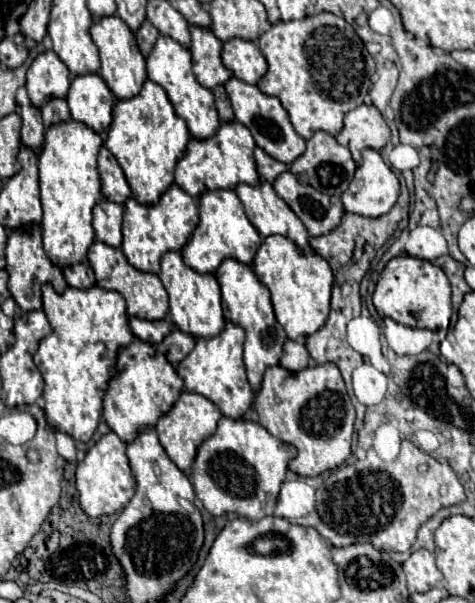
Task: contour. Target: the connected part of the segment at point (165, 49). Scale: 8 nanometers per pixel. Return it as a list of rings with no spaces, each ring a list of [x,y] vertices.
[[[158,37],[150,57],[146,59],[146,69],[148,69],[148,79],[158,83],[168,93],[168,99],[174,105],[176,115],[186,121],[190,135],[194,139],[202,141],[216,133],[216,129],[220,127],[220,117],[214,107],[214,97],[206,87],[202,87],[196,81],[196,77],[192,73],[192,59],[190,59],[188,49],[184,49],[180,43],[176,43],[170,37]]]

